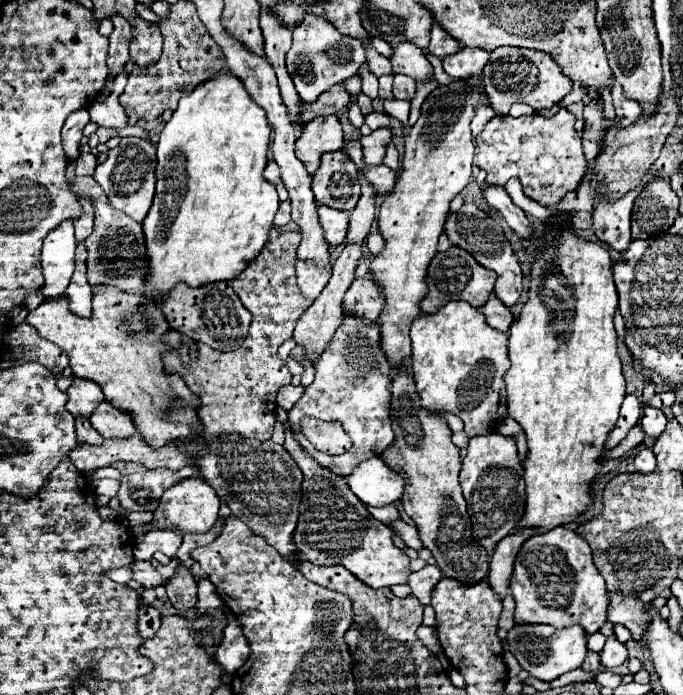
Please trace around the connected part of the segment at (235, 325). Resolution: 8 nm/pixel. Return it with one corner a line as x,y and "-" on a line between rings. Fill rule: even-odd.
183,282
161,298
161,310
171,328
189,336
191,340
203,342
215,350
235,350
247,336
251,314
233,292
231,282
211,282
209,286
191,288

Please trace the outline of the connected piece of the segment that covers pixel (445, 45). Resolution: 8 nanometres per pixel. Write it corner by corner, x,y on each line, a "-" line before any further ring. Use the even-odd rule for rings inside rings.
437,22
431,28
431,42
429,42
429,52
437,58
445,58
449,54
455,54
459,50
459,42
453,40

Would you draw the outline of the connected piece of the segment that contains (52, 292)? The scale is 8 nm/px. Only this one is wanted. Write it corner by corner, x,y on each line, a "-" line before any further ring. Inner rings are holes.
65,220
59,228
51,230
43,240
41,266
45,284
41,288
45,298
61,296
73,274
73,256
75,256
75,234
73,220

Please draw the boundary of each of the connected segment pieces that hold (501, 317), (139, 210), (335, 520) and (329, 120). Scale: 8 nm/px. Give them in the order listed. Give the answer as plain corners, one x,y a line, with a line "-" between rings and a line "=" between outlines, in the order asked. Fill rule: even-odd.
491,294
489,302
481,310
483,310
489,326
493,326
493,328
497,328
501,332
507,332
509,330
509,326
513,322
513,314
509,312
509,308
503,306
503,302
495,294
=
125,136
121,138
119,146
107,152
107,160
97,166
93,178
101,184
113,208
125,212
135,222
143,222
155,196
155,166
157,166
155,146
147,140
=
303,446
289,452
303,472
301,514
295,528
295,546
313,564
343,564
359,580
371,588
391,588
405,584
409,570
409,556
393,544
393,530
375,520
367,506
349,490
343,476
333,474
321,466
=
331,116
315,118
307,122
301,136
295,142
297,158
307,166
307,172
313,174
319,166
319,158
323,152
335,152
343,148
343,124
341,120

